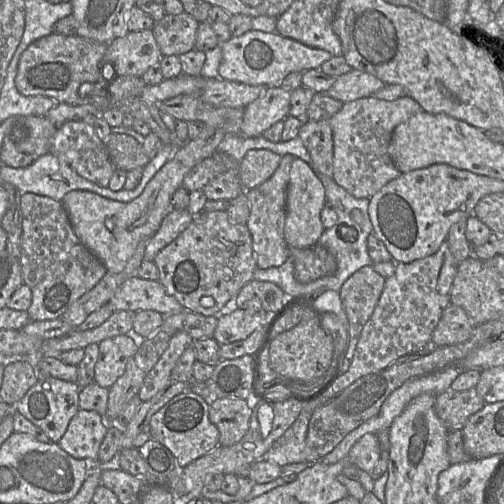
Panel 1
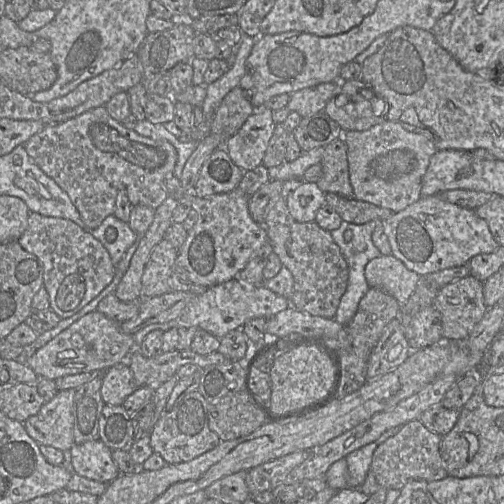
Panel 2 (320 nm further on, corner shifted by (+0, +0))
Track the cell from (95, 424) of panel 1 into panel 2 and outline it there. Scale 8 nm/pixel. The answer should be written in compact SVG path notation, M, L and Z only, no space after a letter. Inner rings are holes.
M100 439L74 443L70 453L73 473L103 483L110 483L120 476L112 450Z

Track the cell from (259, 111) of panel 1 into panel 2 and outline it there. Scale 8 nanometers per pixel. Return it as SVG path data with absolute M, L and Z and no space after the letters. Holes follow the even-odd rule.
M266 106L256 107L242 127L225 141L226 151L243 171L263 163L275 125L273 110Z

